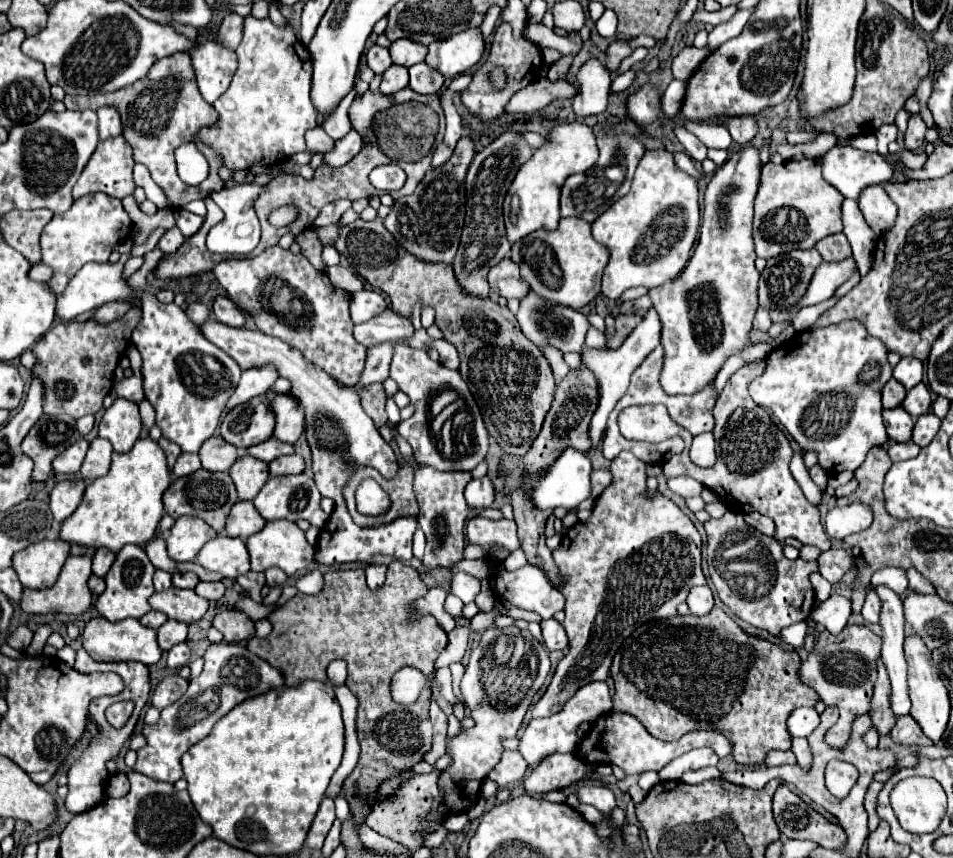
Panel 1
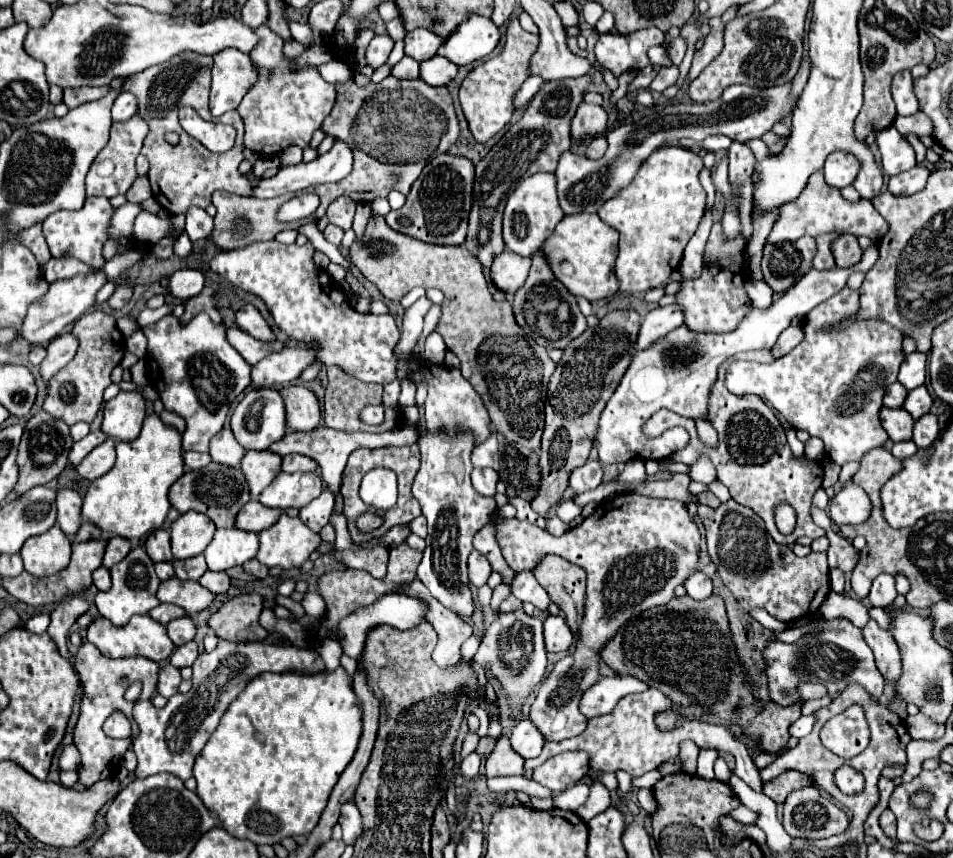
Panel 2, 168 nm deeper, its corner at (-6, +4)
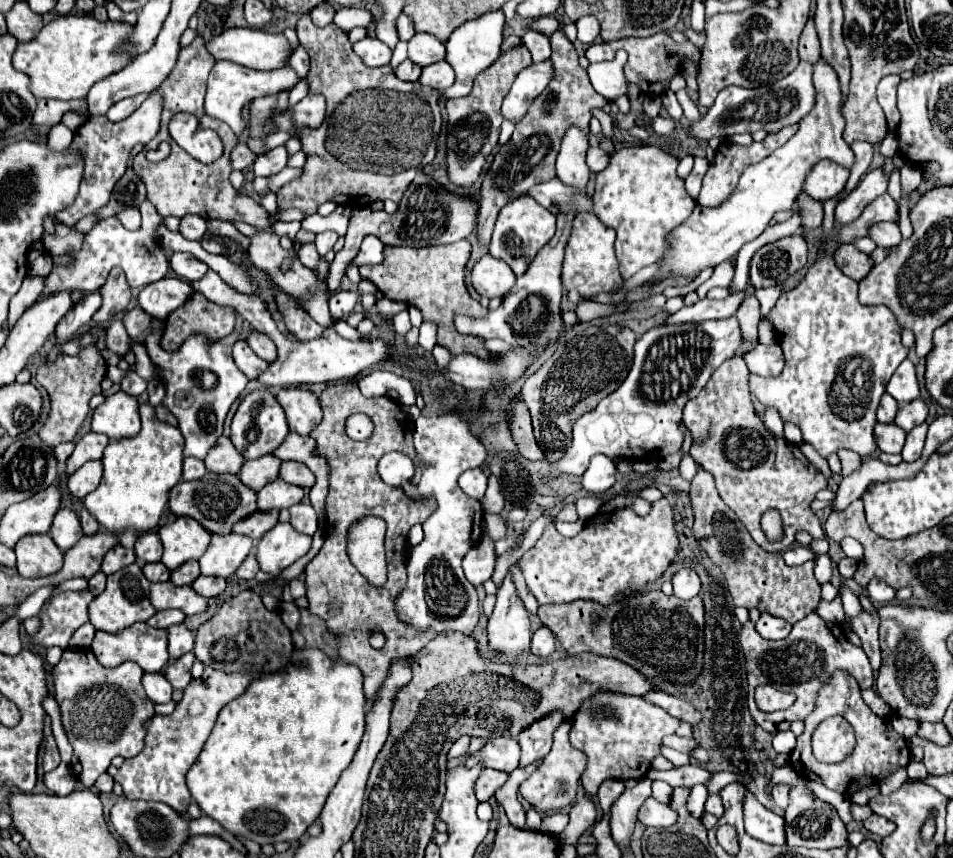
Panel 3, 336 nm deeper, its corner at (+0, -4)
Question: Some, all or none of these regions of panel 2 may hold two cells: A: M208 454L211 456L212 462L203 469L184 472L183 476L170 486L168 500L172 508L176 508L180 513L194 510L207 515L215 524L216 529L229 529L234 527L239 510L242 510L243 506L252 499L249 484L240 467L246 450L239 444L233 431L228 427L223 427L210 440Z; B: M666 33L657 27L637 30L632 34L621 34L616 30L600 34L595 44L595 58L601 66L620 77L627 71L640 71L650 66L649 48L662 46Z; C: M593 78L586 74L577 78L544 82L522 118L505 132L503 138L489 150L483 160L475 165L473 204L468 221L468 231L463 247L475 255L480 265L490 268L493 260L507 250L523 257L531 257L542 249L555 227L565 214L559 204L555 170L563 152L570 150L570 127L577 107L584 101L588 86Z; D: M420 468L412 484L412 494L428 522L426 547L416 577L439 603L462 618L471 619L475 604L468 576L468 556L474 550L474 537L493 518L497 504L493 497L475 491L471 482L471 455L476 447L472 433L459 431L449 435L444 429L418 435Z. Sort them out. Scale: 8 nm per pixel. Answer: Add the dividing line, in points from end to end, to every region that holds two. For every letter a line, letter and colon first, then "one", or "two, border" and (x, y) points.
A: two, border (212, 462), (215, 461), (239, 467)
B: one
C: two, border (553, 173), (534, 173), (526, 177), (507, 196), (501, 221), (504, 249)
D: one

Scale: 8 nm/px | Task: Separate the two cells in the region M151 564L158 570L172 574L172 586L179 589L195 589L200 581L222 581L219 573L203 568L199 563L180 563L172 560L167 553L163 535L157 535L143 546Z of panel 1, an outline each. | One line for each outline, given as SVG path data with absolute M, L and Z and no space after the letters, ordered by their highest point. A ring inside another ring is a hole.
M157 535L154 539L151 539L146 545L143 546L147 557L151 564L158 570L164 570L169 574L186 573L191 572L198 576L199 581L222 581L222 576L219 573L213 573L212 571L203 568L199 563L187 562L180 563L176 560L172 560L167 553L166 543L163 535Z
M177 572L172 575L172 586L176 586L179 589L195 589L198 582L200 582L198 576L191 572Z

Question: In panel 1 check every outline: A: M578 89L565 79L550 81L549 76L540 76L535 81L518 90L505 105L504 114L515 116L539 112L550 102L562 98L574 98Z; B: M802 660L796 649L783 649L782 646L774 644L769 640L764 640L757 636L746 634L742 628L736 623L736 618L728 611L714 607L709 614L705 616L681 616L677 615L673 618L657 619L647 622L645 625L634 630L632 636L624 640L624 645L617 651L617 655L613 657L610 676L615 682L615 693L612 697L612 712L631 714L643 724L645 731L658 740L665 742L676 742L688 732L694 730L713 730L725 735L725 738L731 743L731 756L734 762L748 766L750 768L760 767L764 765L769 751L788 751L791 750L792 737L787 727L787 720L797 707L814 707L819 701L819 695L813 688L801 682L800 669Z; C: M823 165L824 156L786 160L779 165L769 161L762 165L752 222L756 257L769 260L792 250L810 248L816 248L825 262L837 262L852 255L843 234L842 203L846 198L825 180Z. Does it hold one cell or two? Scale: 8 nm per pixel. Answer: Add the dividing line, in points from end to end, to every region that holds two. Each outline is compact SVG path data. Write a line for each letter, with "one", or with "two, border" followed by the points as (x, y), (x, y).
A: one
B: one
C: two, border (842, 231), (823, 237), (814, 247)

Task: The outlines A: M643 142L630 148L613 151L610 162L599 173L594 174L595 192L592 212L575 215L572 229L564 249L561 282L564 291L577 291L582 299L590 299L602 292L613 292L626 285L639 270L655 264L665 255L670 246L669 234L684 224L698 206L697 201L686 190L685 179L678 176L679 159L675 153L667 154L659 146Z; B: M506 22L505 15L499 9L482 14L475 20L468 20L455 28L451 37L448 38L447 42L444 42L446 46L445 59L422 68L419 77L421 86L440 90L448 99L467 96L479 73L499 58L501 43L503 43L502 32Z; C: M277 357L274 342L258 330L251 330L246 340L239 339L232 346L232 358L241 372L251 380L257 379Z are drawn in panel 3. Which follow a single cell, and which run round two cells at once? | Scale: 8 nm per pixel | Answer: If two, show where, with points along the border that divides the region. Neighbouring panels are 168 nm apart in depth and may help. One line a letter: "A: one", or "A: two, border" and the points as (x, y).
A: two, border (592, 210), (594, 215), (615, 233), (613, 248), (619, 274), (625, 282)
B: two, border (445, 59), (454, 72), (454, 81), (444, 93)
C: two, border (246, 340), (246, 343), (267, 363)

